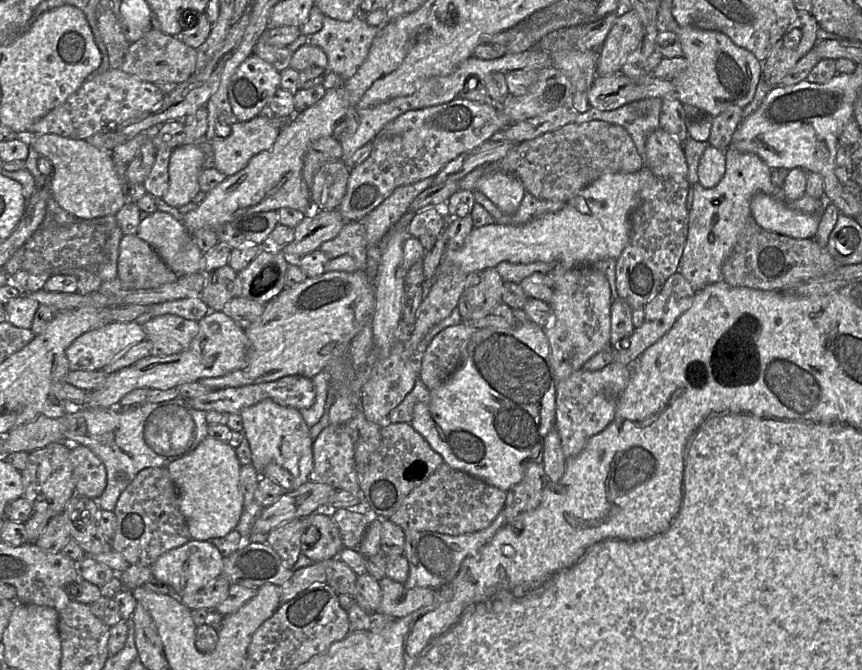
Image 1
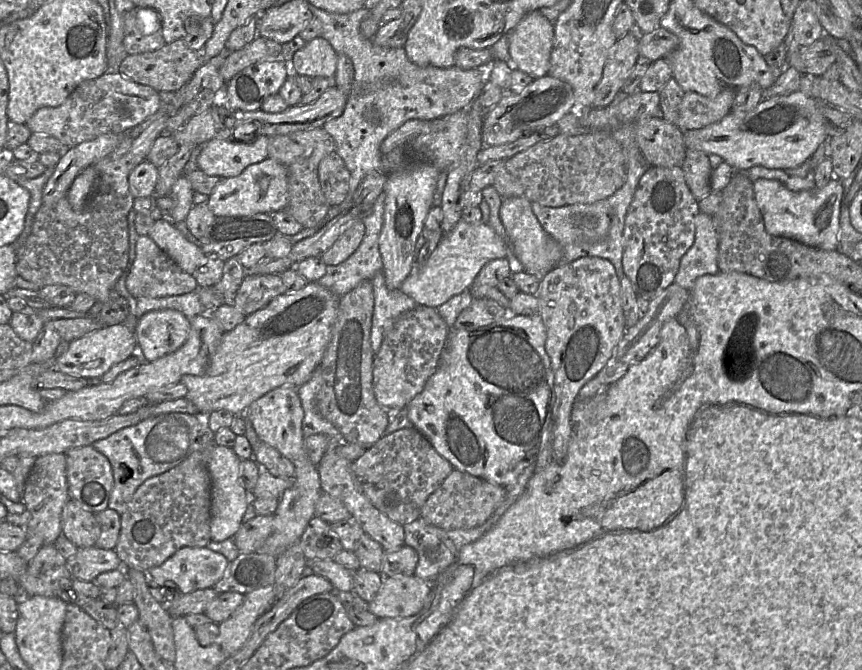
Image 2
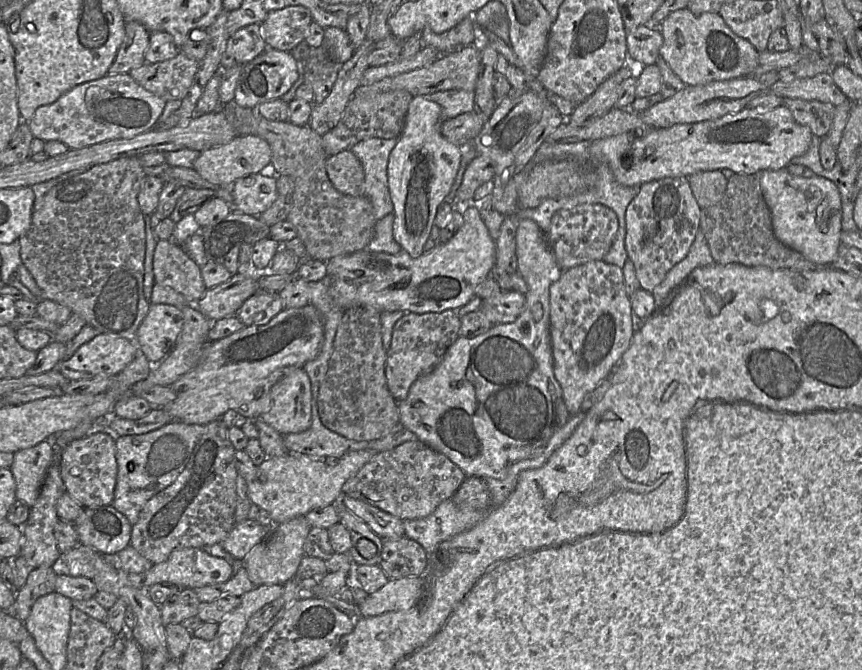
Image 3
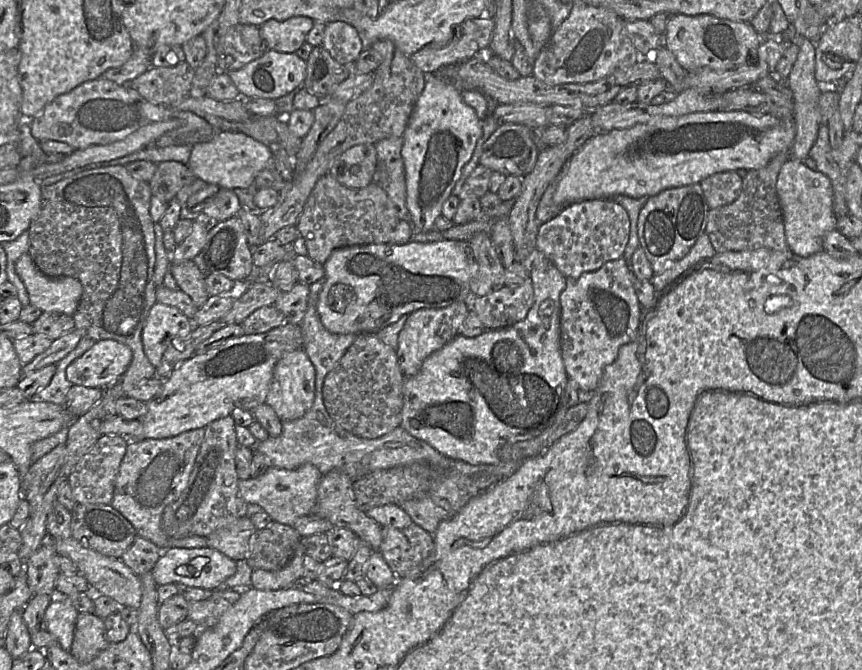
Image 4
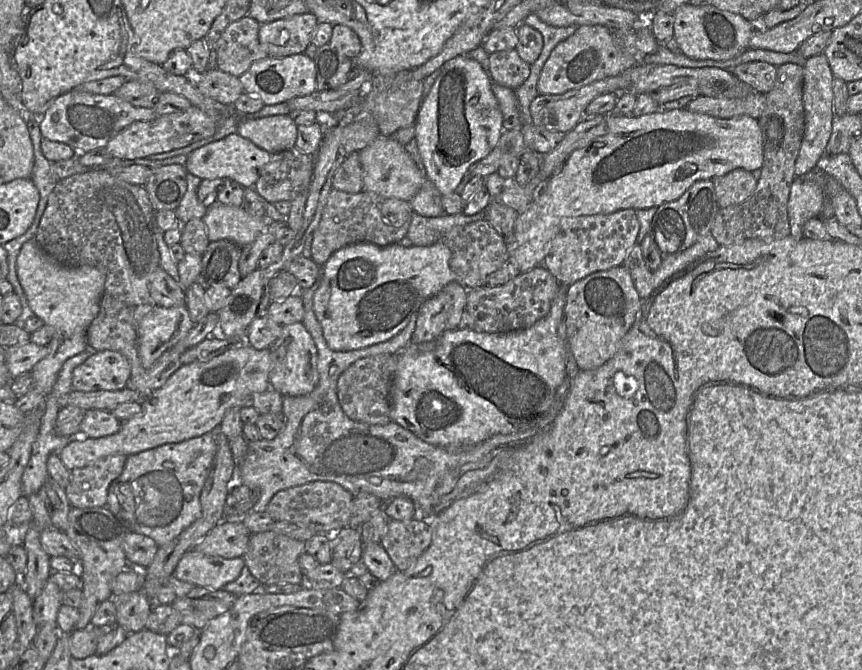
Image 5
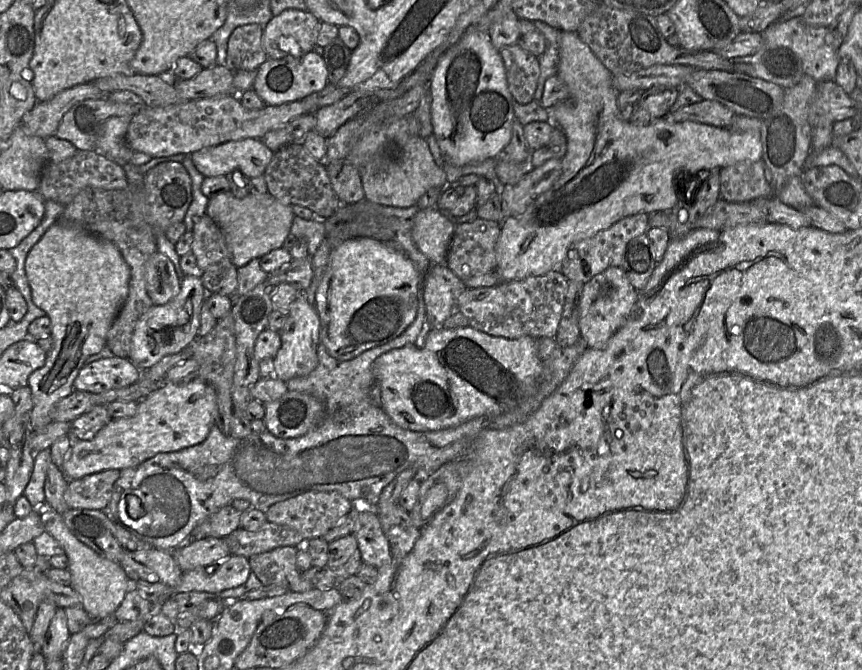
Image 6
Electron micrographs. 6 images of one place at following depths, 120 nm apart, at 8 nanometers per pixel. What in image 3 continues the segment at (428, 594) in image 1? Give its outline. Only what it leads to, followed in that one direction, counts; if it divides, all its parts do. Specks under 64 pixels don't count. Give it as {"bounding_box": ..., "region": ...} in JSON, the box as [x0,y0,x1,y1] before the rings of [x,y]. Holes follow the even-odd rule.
{"bounding_box":[358,577,424,617],"region":[[[424,577],[390,579],[382,588],[370,594],[358,605],[361,617],[373,617],[393,611],[408,611],[421,600]]]}

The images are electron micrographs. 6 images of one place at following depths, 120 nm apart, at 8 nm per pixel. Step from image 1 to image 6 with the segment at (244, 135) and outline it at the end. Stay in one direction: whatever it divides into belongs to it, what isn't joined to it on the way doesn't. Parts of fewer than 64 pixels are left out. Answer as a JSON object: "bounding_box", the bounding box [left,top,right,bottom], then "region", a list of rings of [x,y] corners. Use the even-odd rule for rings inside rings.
{"bounding_box":[190,138,274,178],"region":[[[246,138],[206,147],[190,155],[204,177],[226,176],[240,171],[248,178],[263,175],[274,152],[261,139]]]}

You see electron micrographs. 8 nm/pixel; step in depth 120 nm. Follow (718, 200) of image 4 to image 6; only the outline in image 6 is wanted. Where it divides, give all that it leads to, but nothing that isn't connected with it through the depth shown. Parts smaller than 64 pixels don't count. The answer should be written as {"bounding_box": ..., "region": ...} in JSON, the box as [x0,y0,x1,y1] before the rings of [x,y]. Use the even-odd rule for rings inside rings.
{"bounding_box":[719,159,772,202],"region":[[[762,159],[722,168],[719,178],[720,199],[728,202],[750,202],[772,195],[772,186],[765,177]]]}

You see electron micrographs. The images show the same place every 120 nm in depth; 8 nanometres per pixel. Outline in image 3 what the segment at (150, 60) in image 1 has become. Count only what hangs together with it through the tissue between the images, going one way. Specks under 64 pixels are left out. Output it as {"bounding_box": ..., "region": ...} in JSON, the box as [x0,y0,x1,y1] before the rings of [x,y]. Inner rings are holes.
{"bounding_box":[128,50,198,100],"region":[[[181,50],[169,60],[145,62],[128,74],[140,86],[163,100],[182,100],[189,92],[198,69],[197,61]]]}

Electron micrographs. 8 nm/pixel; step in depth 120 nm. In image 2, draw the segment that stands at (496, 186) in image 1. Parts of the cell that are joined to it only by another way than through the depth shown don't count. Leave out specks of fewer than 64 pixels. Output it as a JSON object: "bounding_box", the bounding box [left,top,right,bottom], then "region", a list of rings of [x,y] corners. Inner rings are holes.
{"bounding_box":[500,197,562,280],"region":[[[524,197],[502,199],[500,218],[507,231],[510,254],[515,262],[528,274],[540,280],[562,261],[562,247],[540,225],[535,217],[531,202]]]}

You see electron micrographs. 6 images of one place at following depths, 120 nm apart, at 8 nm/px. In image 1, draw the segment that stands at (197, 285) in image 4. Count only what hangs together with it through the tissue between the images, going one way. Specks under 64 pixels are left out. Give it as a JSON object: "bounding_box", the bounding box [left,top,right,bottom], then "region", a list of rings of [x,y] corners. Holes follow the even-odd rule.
{"bounding_box":[118,235,177,290],"region":[[[124,235],[119,244],[118,278],[123,290],[156,288],[177,281],[174,273],[159,254],[135,235]]]}

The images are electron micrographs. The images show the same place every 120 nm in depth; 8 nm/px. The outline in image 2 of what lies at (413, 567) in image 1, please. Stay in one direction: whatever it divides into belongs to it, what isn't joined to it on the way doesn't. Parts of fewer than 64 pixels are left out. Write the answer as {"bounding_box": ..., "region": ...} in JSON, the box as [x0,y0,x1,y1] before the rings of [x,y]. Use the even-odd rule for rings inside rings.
{"bounding_box":[403,481,524,582],"region":[[[518,481],[512,485],[504,486],[504,488],[506,490],[506,497],[504,501],[490,518],[477,527],[469,529],[445,530],[436,527],[421,518],[403,525],[405,545],[415,549],[419,557],[414,575],[422,580],[433,582],[437,576],[456,562],[461,549],[465,545],[478,540],[486,532],[488,532],[498,522],[501,516],[518,500],[519,496],[524,491],[521,483],[518,483]]]}

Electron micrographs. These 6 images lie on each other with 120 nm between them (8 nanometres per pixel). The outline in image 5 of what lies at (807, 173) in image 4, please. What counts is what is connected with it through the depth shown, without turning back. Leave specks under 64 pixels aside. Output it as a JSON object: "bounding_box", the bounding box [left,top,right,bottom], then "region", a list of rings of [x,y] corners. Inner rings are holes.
{"bounding_box":[788,177,825,240],"region":[[[796,177],[791,185],[788,200],[788,218],[790,225],[790,235],[799,240],[804,238],[803,225],[810,218],[818,217],[823,208],[825,193],[816,183],[808,181],[805,178]]]}

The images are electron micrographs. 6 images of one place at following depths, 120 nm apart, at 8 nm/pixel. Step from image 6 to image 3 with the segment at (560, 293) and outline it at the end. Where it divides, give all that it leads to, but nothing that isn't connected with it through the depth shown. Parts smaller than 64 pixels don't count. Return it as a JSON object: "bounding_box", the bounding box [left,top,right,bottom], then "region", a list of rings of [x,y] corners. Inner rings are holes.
{"bounding_box":[480,289,525,325],"region":[[[513,289],[482,299],[480,307],[495,325],[513,322],[524,310],[525,295]]]}

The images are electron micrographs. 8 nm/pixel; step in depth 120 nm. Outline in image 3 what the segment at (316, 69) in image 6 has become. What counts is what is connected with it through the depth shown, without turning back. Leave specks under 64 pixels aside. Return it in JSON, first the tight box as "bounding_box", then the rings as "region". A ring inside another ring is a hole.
{"bounding_box":[233,48,301,108],"region":[[[267,48],[242,67],[233,102],[241,107],[256,108],[263,102],[281,98],[295,83],[299,74],[301,67],[290,52]]]}

